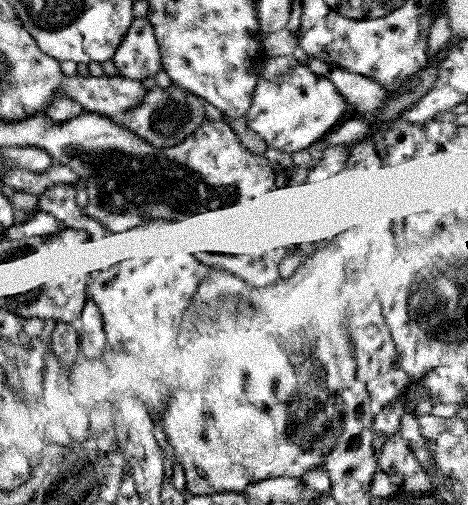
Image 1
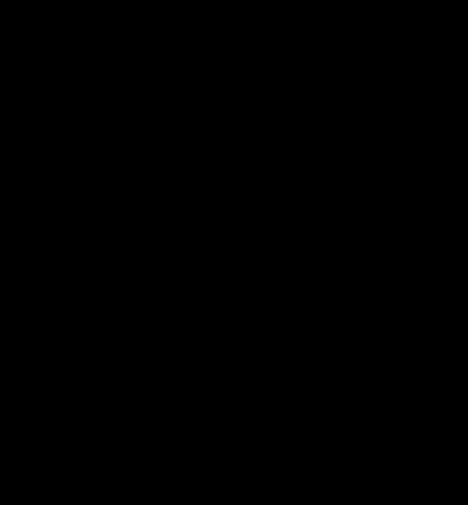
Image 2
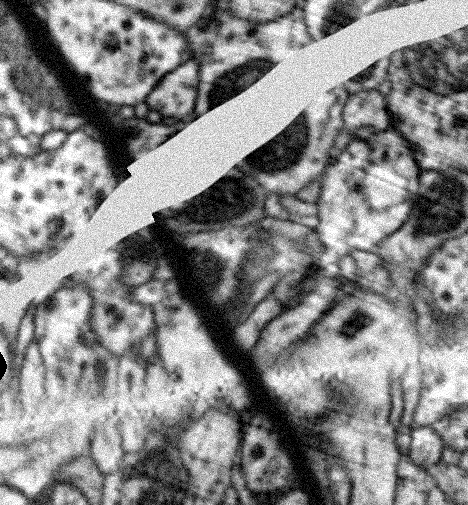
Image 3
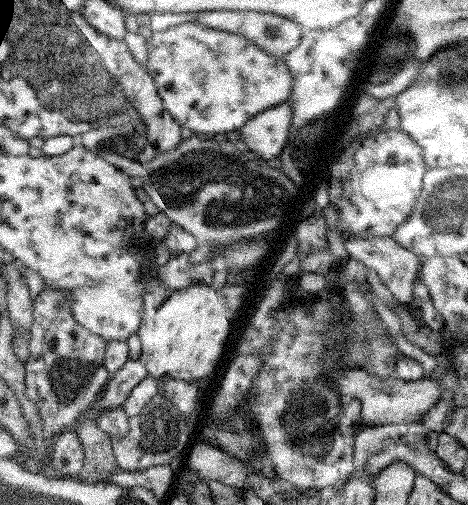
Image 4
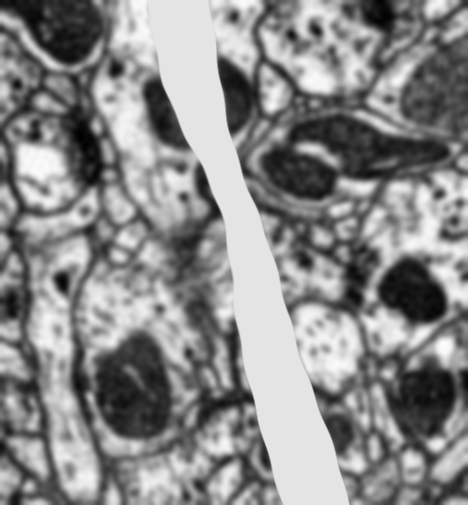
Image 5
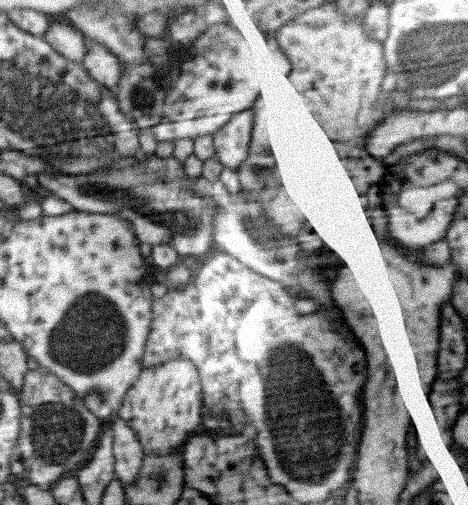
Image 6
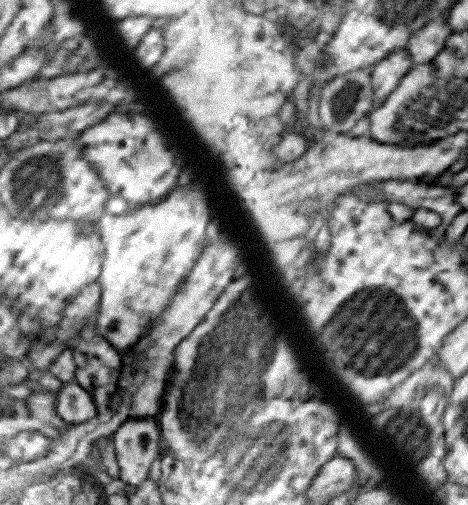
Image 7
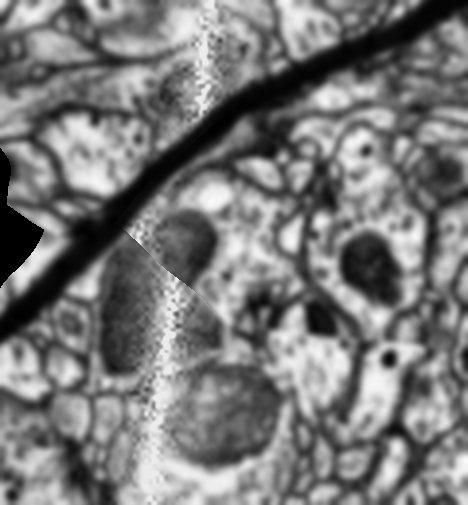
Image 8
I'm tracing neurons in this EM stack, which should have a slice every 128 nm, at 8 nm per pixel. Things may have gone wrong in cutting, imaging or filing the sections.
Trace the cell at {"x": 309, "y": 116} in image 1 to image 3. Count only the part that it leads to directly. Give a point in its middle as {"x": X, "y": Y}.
{"x": 367, "y": 190}

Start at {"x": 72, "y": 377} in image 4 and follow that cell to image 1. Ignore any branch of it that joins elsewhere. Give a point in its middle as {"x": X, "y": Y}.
{"x": 17, "y": 348}

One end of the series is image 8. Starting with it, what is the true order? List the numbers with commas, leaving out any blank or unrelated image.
8, 7, 6, 5, 4, 3, 1

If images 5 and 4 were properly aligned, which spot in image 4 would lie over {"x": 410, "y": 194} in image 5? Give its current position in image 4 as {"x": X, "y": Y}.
{"x": 113, "y": 183}

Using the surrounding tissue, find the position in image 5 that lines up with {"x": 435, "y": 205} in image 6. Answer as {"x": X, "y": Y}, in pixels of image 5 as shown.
{"x": 22, "y": 165}

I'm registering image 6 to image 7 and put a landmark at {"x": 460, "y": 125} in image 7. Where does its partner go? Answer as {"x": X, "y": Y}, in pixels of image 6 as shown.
{"x": 34, "y": 133}

